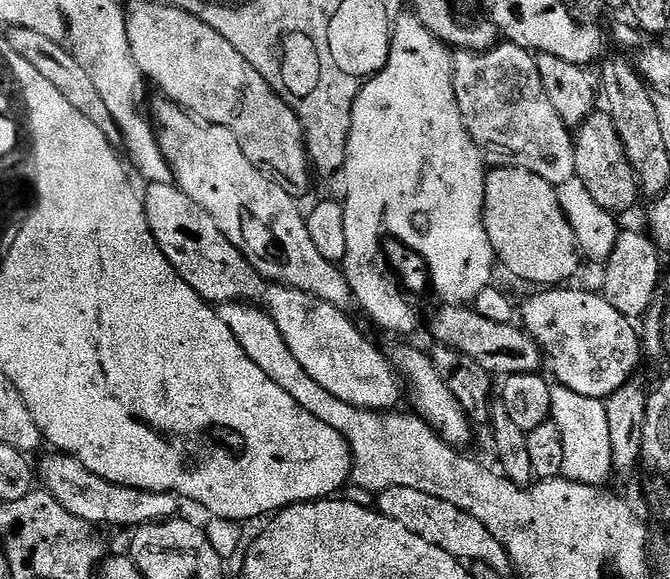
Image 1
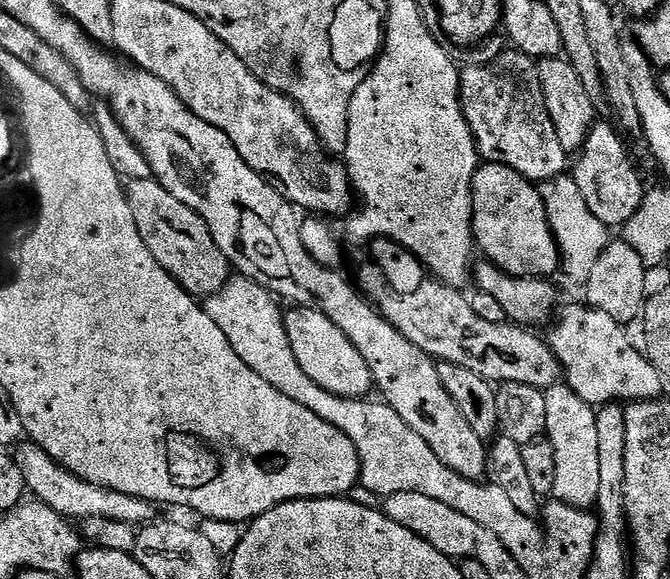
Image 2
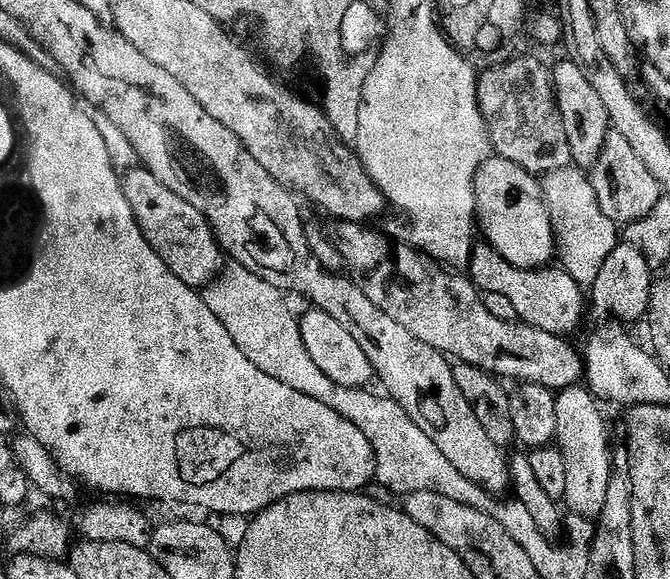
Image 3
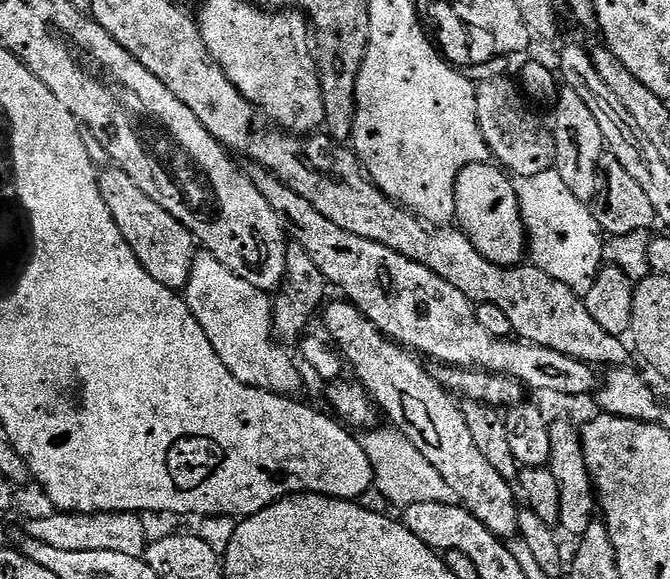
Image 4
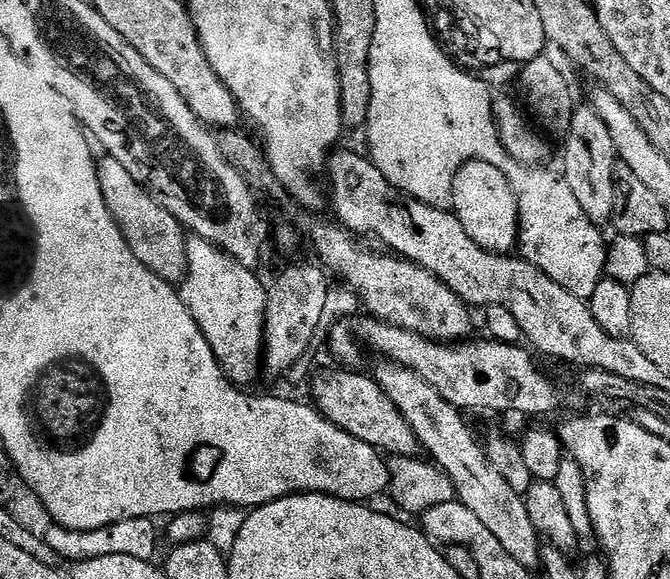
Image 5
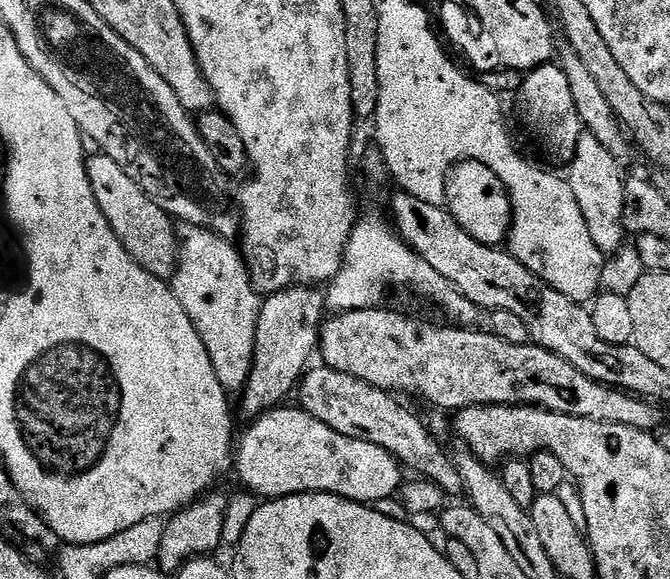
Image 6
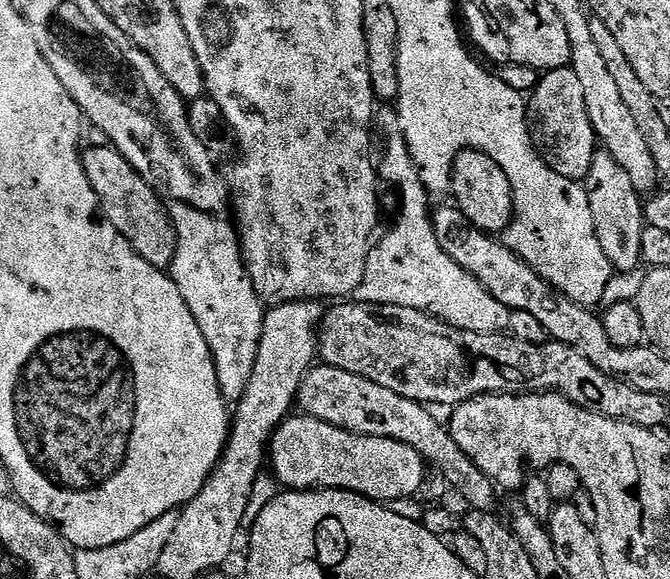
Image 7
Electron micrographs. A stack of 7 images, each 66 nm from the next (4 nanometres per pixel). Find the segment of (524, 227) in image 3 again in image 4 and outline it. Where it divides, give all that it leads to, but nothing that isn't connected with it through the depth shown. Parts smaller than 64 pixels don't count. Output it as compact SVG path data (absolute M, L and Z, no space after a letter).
M492 162L466 166L456 183L456 220L459 227L487 260L505 266L519 265L526 256L522 202L512 183L513 177Z

